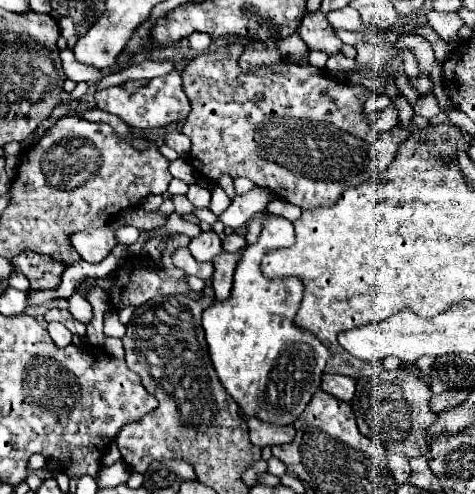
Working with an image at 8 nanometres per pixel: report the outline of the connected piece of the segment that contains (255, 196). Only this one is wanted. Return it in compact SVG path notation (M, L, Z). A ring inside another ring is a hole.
M253 187L249 193L245 195L235 195L231 199L231 205L219 215L219 219L231 227L231 229L239 229L243 227L253 215L257 213L265 213L267 203L271 201L271 193L267 197L267 189L263 187Z

